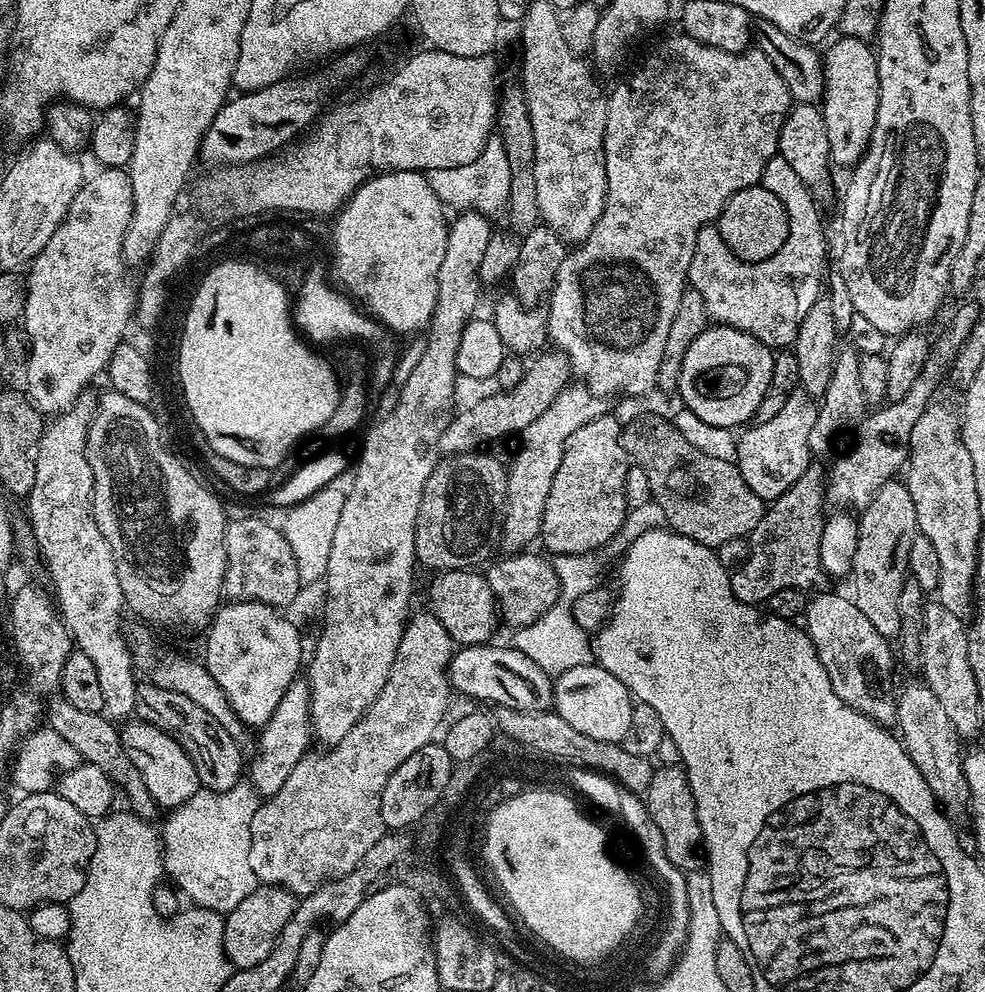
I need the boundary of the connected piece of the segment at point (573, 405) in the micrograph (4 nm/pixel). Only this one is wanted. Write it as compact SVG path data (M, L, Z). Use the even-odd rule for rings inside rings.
M583 386L563 388L542 414L530 426L526 426L518 434L520 449L507 465L508 498L504 505L504 522L502 525L502 544L509 553L515 554L527 549L528 544L540 535L544 503L550 494L550 482L554 482L554 474L558 474L558 466L562 463L562 454L566 450L566 442L574 430L586 426L594 418L605 415L605 397L595 396Z

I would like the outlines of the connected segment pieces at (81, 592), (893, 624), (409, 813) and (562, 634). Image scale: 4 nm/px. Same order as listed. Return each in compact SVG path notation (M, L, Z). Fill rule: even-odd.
M86 400L79 401L64 413L53 417L46 425L35 458L35 482L26 497L32 537L36 539L39 555L48 563L52 578L51 589L58 603L60 618L68 627L75 647L94 662L98 670L98 690L102 690L103 715L113 722L124 722L137 711L136 686L138 677L132 673L134 663L128 648L125 629L120 629L120 608L125 607L122 586L114 566L114 554L110 554L110 542L102 538L98 530L93 508L93 474L85 456L86 438L92 421L92 406Z
M893 478L878 490L878 494L859 513L858 550L854 550L854 562L850 573L854 599L858 610L866 614L870 626L878 634L889 638L900 634L900 603L902 588L909 583L908 555L910 542L917 536L914 498L910 498L907 483Z
M433 742L422 746L422 750L414 750L394 774L390 774L390 782L386 782L386 790L380 795L382 822L388 830L408 830L411 824L416 824L424 815L431 813L445 792L449 791L452 780L454 761L443 743Z
M584 553L582 555L558 555L551 557L555 576L559 580L560 592L554 607L546 610L538 622L525 628L517 628L511 633L511 647L516 648L530 662L538 662L542 670L549 675L557 676L569 668L587 663L591 659L591 641L583 628L574 622L572 604L590 590L600 586L598 573L602 570L602 560L599 553ZM566 641L566 644L564 644Z

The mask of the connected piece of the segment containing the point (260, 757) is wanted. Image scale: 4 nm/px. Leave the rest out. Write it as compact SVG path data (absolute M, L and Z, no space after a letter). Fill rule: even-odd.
M297 678L282 696L282 702L278 702L278 710L266 722L263 728L259 729L260 753L250 760L250 776L252 772L251 787L261 797L267 798L278 794L282 790L282 782L290 778L290 770L298 766L298 762L304 756L309 755L308 743L313 743L312 719L310 718L310 690L308 681L304 678Z

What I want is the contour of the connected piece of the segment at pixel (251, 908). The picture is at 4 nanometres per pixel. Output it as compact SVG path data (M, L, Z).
M259 885L250 896L225 915L223 930L224 954L235 969L256 966L268 958L281 936L287 922L293 916L297 899L288 889L279 885Z

